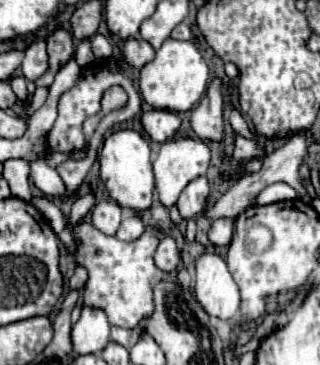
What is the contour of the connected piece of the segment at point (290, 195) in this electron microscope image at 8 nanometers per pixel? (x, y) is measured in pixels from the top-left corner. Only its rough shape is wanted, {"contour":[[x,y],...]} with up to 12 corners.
{"contour":[[288,183],[268,185],[256,197],[258,205],[296,199]]}

